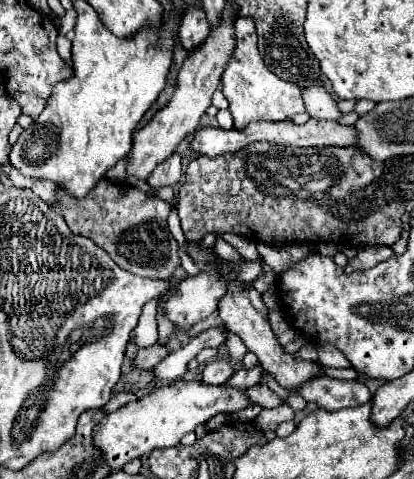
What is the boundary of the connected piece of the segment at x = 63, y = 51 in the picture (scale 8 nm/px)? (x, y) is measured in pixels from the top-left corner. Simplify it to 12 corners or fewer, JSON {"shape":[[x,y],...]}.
{"shape":[[57,38],[57,52],[71,66],[71,42]]}

